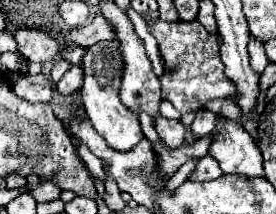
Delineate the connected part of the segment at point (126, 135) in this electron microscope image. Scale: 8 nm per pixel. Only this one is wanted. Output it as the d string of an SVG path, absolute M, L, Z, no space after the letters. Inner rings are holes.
M97 42L95 46L89 46L83 60L81 60L85 82L81 88L81 100L85 106L85 112L97 130L99 136L107 140L111 148L120 152L133 149L144 137L137 115L125 107L119 98L119 72L123 70L123 56L119 54L119 42ZM109 78L109 82L107 82Z

